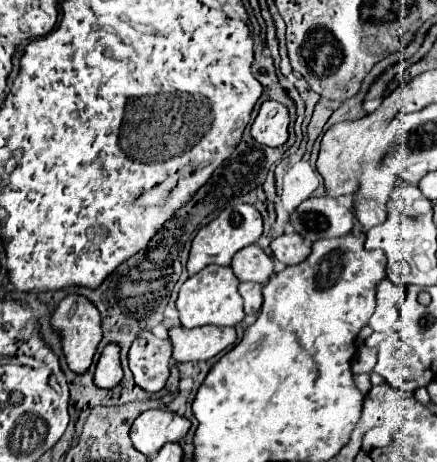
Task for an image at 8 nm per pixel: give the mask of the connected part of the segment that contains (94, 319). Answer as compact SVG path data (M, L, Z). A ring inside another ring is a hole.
M70 294L56 308L56 312L54 312L52 320L50 320L50 326L52 326L54 332L60 334L62 352L64 352L68 368L74 374L84 374L90 368L92 356L96 352L96 346L102 340L102 326L100 326L100 312L98 312L98 308L94 308L94 304L90 300L86 300L84 296Z

